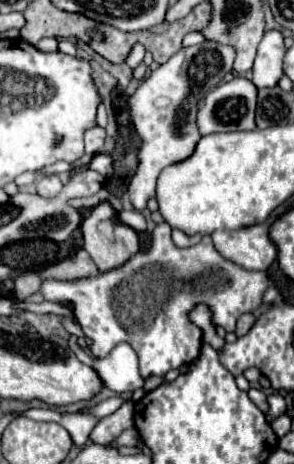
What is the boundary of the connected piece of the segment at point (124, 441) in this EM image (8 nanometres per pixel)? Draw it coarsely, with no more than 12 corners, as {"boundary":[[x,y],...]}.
{"boundary":[[135,427],[125,430],[111,445],[133,447],[141,443]]}

